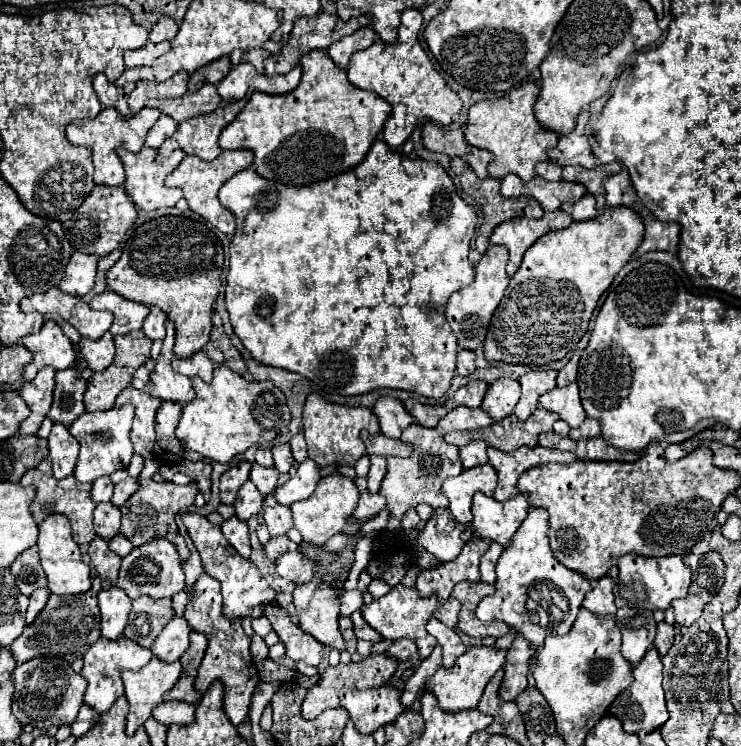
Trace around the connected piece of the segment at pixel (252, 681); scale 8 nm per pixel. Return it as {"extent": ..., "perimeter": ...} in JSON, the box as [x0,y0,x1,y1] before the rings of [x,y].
{"extent":[184,574,258,726],"perimeter":[[[202,574],[188,596],[186,612],[184,612],[188,626],[196,632],[202,632],[208,638],[208,648],[202,658],[202,664],[198,668],[196,676],[196,688],[200,692],[206,692],[212,680],[220,680],[224,684],[226,696],[224,696],[224,712],[230,718],[234,726],[242,726],[248,722],[250,712],[250,700],[258,686],[258,670],[254,666],[252,654],[250,654],[250,636],[244,634],[240,620],[228,620],[222,614],[222,594],[220,594],[220,582],[212,580],[212,576]]]}

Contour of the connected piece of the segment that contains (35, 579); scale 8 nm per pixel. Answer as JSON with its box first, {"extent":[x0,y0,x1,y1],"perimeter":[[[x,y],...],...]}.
{"extent":[10,546,46,596],"perimeter":[[[32,546],[26,552],[22,552],[10,566],[16,584],[20,588],[20,592],[24,592],[26,596],[30,596],[34,590],[38,588],[46,588],[46,576],[44,570],[40,566],[40,558],[38,558],[38,548]]]}

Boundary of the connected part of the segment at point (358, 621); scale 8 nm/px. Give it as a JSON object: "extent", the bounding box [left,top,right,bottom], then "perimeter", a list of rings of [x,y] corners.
{"extent":[352,610,382,642],"perimeter":[[[356,610],[354,614],[352,614],[352,620],[354,620],[354,632],[356,632],[356,636],[358,638],[364,638],[364,640],[372,640],[372,642],[378,642],[378,640],[382,640],[382,636],[380,636],[380,632],[376,632],[364,618],[362,618],[362,614],[360,614],[360,610]]]}

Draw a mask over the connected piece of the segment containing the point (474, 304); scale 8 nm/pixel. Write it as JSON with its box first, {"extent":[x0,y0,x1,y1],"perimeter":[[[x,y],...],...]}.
{"extent":[446,246,508,350],"perimeter":[[[490,246],[474,268],[476,270],[474,282],[450,296],[448,306],[446,306],[446,318],[448,318],[448,324],[452,326],[452,330],[458,338],[460,348],[476,350],[476,348],[482,346],[482,342],[486,338],[490,318],[492,318],[494,310],[498,308],[500,300],[504,298],[504,292],[508,288],[508,274],[504,270],[506,268],[506,258],[508,258],[508,250],[504,246]]]}

